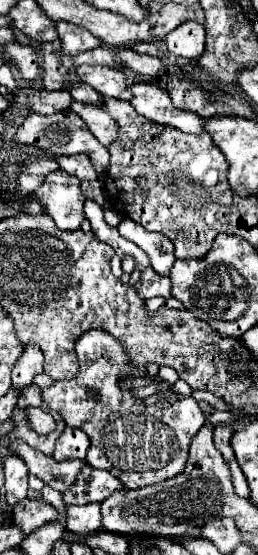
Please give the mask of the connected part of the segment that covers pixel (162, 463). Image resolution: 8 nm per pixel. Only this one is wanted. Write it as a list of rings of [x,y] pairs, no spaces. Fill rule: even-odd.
[[[101,330],[83,332],[75,344],[75,350],[79,356],[81,372],[73,380],[59,380],[53,386],[49,386],[47,390],[43,390],[43,400],[65,418],[67,426],[79,428],[89,436],[91,448],[87,452],[87,464],[93,468],[99,468],[99,470],[107,470],[115,478],[119,478],[123,474],[123,486],[133,488],[133,490],[163,482],[167,478],[173,478],[179,472],[183,472],[187,458],[189,458],[191,438],[199,432],[201,424],[205,422],[203,412],[201,412],[199,404],[195,402],[195,398],[181,396],[181,404],[171,404],[167,400],[159,400],[155,404],[143,404],[137,396],[133,396],[131,390],[127,390],[127,388],[121,390],[121,372],[131,372],[133,364],[129,364],[129,356],[121,348],[121,344],[107,332],[101,332]],[[89,388],[97,390],[99,398],[91,400],[91,396],[87,392]]]

